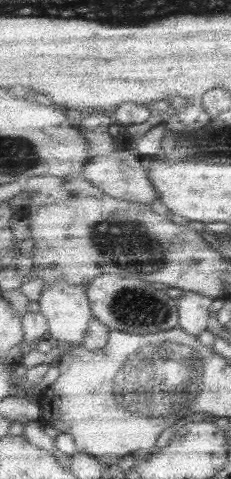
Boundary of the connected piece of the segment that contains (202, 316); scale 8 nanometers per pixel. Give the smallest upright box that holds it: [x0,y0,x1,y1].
[179,292,213,334]

